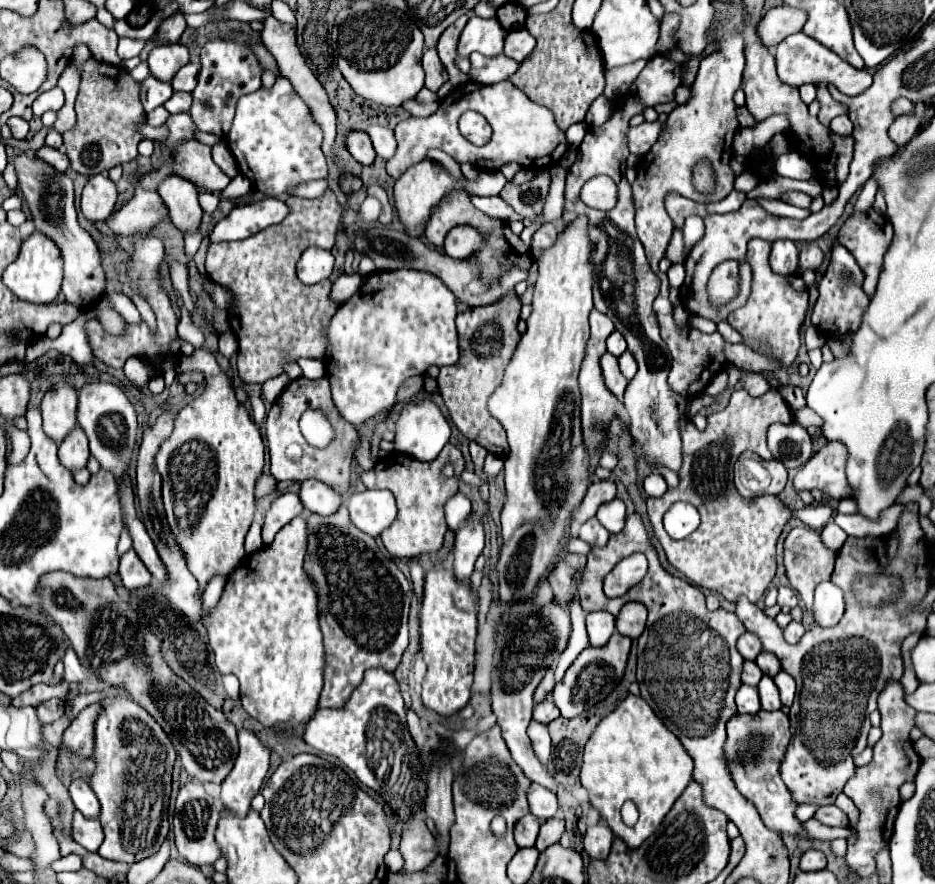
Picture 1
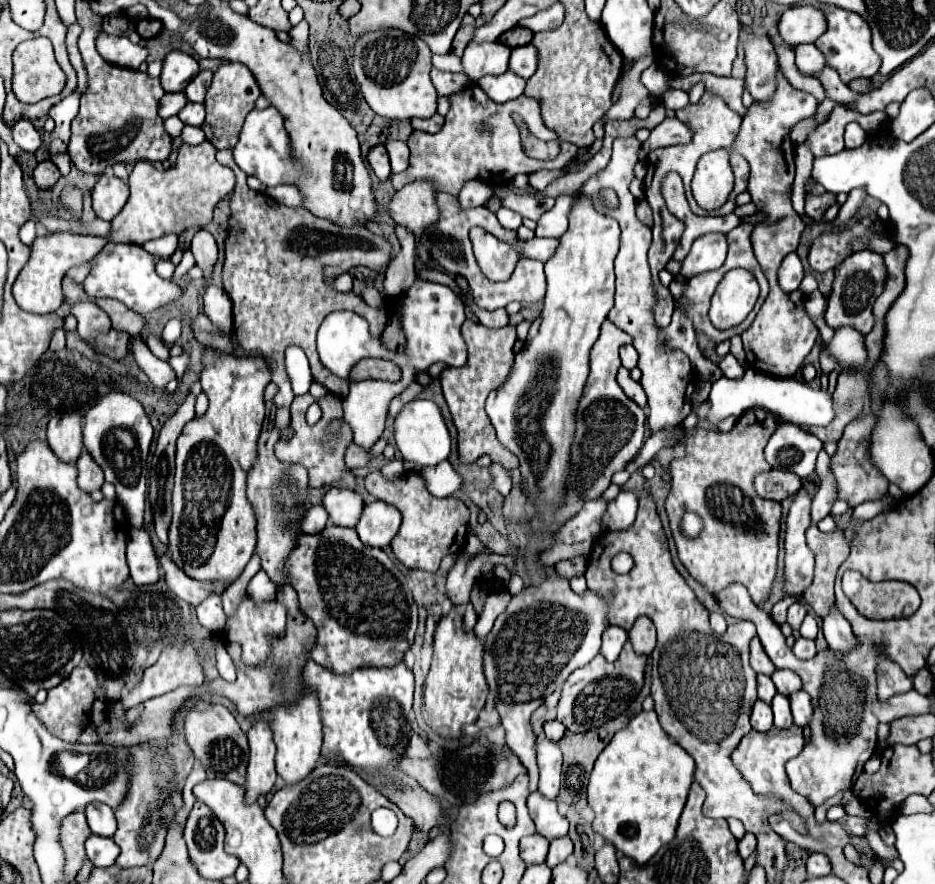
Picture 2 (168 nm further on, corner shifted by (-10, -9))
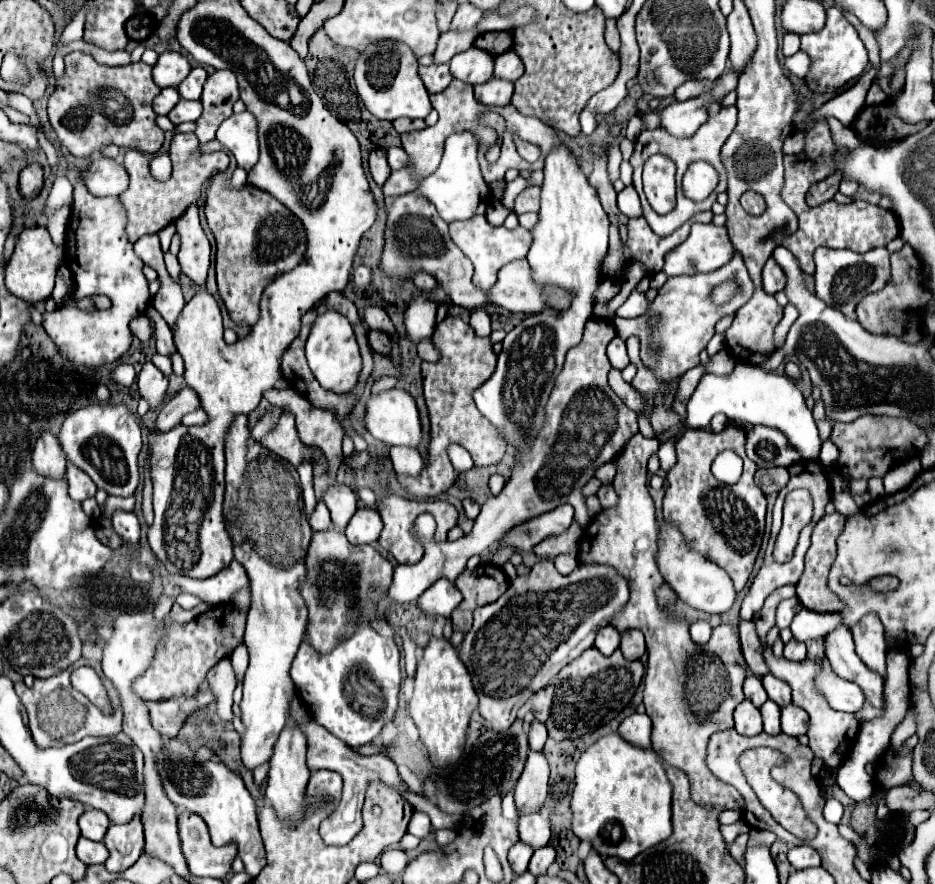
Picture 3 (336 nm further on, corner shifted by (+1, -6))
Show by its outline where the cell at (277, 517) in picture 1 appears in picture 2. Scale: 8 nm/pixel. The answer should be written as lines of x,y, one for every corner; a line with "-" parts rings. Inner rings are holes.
311,505
303,515
299,527
303,533
319,533
327,525
327,519
327,511
321,505

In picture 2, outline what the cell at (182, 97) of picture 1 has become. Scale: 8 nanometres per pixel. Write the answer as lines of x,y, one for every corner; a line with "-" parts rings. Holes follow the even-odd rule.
187,103
181,111
179,111
179,119
185,125
203,125
205,121
205,105
203,103

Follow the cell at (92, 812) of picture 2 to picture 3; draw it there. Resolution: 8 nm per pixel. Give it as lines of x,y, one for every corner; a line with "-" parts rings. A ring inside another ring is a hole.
94,808
86,810
86,812
80,816
78,822
80,822
80,832
82,832
82,836
88,838
88,840
94,840
94,842
100,842
100,840
104,838
104,834
106,834
108,826
110,826
108,816
106,816
104,812
100,812
100,810
94,810

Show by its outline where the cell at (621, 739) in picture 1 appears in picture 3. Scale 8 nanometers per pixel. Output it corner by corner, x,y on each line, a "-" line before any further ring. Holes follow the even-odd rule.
635,712
620,724
620,736
608,734
600,738
580,756
576,764
570,804
574,812
572,832
580,840
588,840
602,858
618,856
622,860
632,860
672,834
672,786
666,778
660,756
652,750
642,750
650,748
650,730
650,718
645,713

